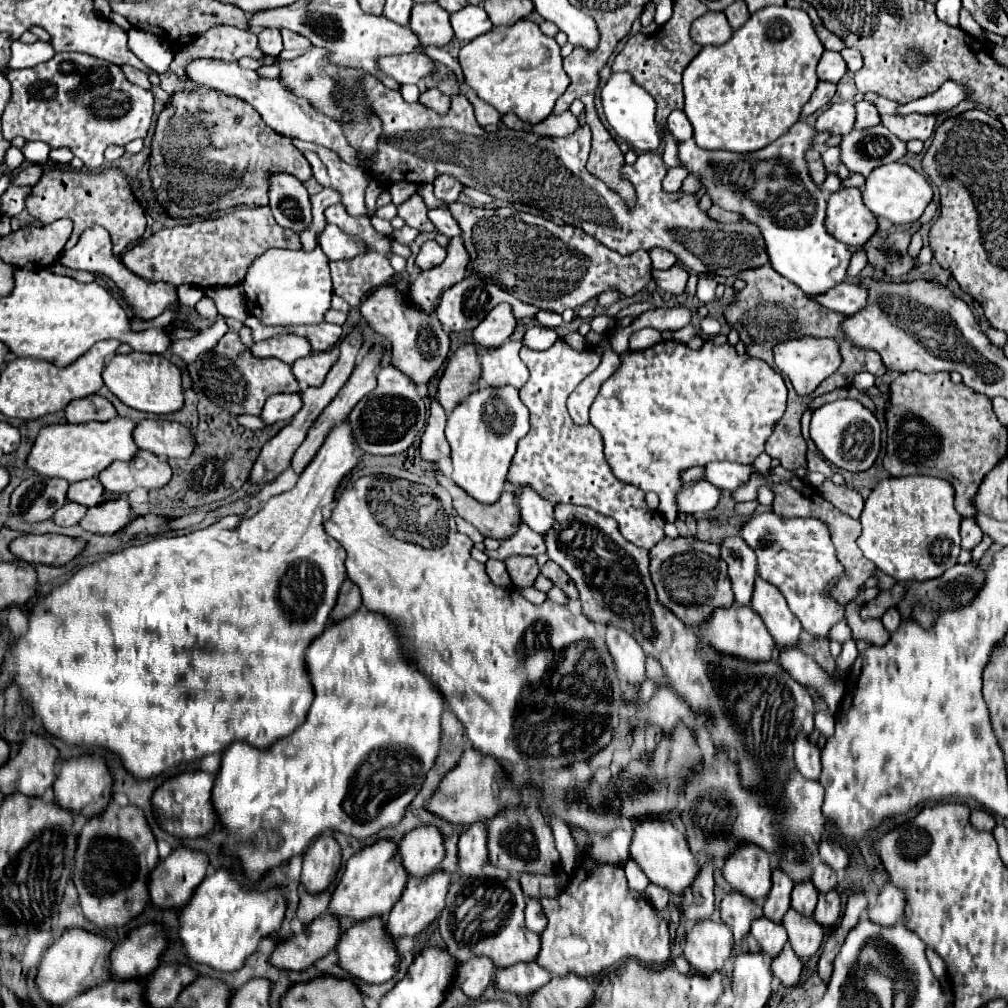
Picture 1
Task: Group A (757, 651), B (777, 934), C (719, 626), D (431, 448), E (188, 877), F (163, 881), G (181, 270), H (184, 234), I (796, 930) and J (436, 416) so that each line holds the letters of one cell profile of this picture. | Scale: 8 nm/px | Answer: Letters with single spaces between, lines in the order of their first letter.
A C
B
D J
E F
G H
I

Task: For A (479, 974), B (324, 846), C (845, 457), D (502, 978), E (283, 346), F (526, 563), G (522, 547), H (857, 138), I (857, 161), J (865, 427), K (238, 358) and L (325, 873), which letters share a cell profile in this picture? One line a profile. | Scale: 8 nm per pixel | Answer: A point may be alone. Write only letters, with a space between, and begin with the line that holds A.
A
B L
C J
D
E
F
G
H I
K

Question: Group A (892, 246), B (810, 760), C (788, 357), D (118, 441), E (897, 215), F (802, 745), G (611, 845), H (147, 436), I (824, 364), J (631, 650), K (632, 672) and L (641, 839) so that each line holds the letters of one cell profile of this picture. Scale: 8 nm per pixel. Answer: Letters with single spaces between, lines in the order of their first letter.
A
B F
C I
D
E
G
H
J K
L

